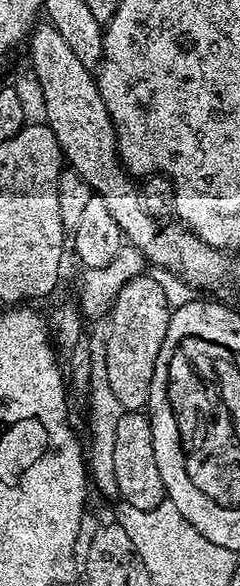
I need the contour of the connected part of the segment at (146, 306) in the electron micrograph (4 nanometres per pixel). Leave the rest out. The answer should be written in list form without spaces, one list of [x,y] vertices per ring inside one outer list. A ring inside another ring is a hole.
[[[150,275],[131,277],[112,303],[107,318],[107,377],[115,397],[126,411],[140,411],[148,404],[154,363],[158,359],[158,351],[162,351],[162,339],[166,339],[166,327],[170,327],[171,318],[172,309],[166,303],[166,295]]]

